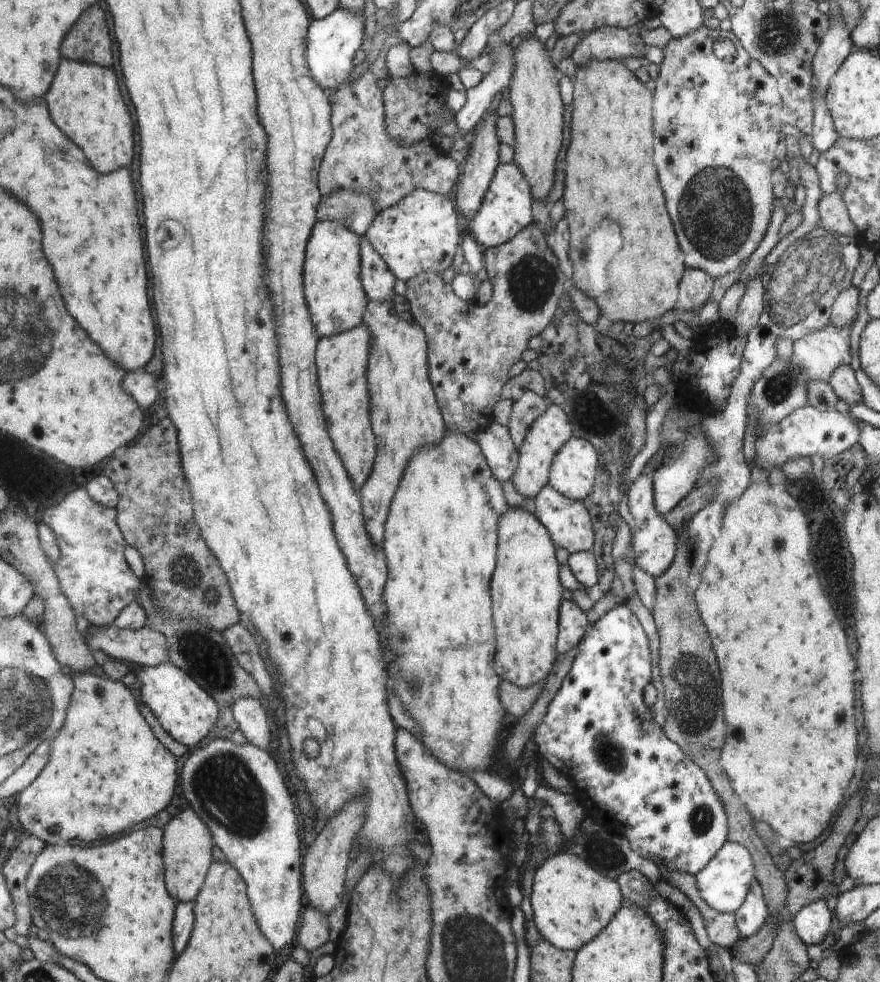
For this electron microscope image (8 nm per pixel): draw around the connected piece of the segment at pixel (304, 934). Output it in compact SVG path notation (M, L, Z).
M308 905L302 913L301 929L298 930L298 944L311 954L330 939L328 916L315 906Z

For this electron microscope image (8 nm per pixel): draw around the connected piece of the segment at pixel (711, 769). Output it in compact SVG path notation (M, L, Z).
M687 521L678 532L676 560L660 577L655 578L656 596L654 599L653 619L660 636L660 668L664 678L665 703L667 721L665 734L695 762L710 778L718 797L724 804L728 814L727 841L737 842L745 846L756 864L756 880L764 891L764 897L770 914L779 911L785 898L788 897L788 887L785 875L775 865L764 839L757 833L753 817L735 790L729 775L722 768L721 754L726 738L725 714L722 714L722 688L720 688L720 668L716 664L712 652L712 640L706 632L706 625L697 609L696 592L689 585L689 561L685 552L683 530Z

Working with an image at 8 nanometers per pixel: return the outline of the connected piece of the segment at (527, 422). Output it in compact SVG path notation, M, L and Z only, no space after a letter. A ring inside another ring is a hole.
M524 390L523 396L513 402L507 427L517 449L524 442L533 422L536 422L550 404L545 397L530 390Z

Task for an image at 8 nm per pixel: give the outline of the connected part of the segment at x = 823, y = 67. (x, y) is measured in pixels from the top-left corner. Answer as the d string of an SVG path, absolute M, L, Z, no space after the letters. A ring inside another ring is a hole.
M842 16L834 24L829 25L812 62L812 95L825 96L828 81L838 72L844 59L855 49L850 33L845 27Z

